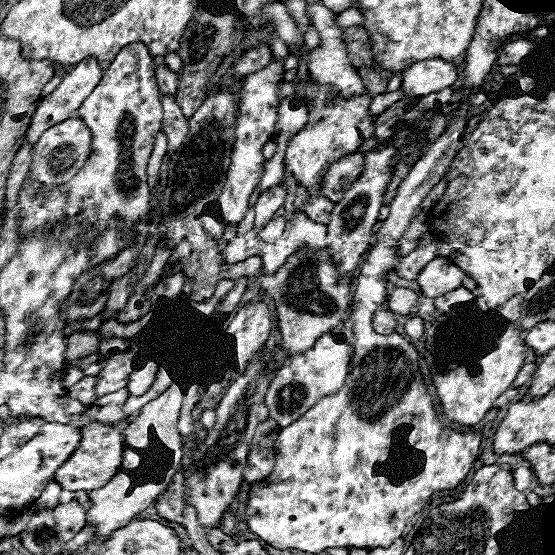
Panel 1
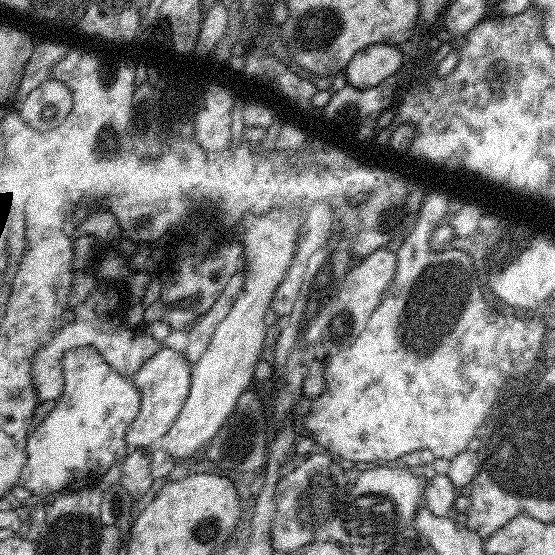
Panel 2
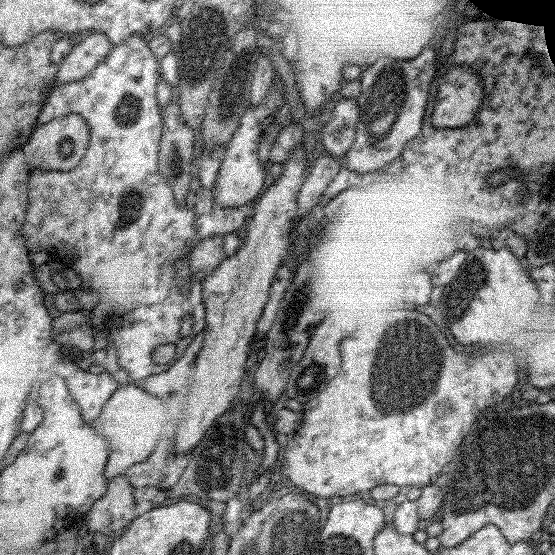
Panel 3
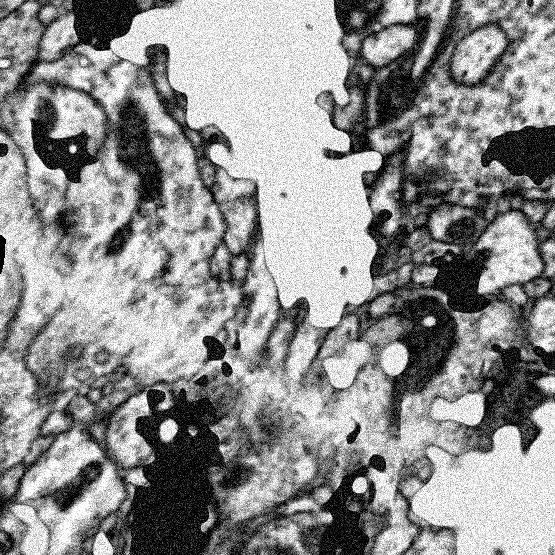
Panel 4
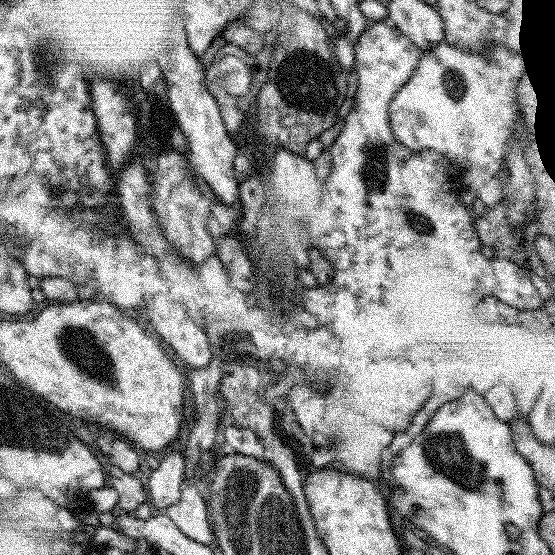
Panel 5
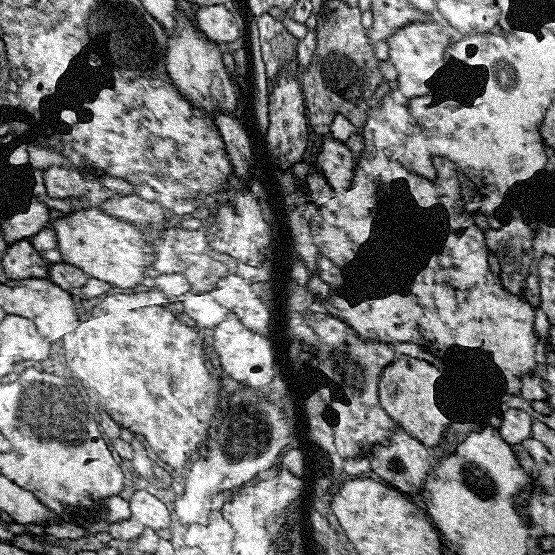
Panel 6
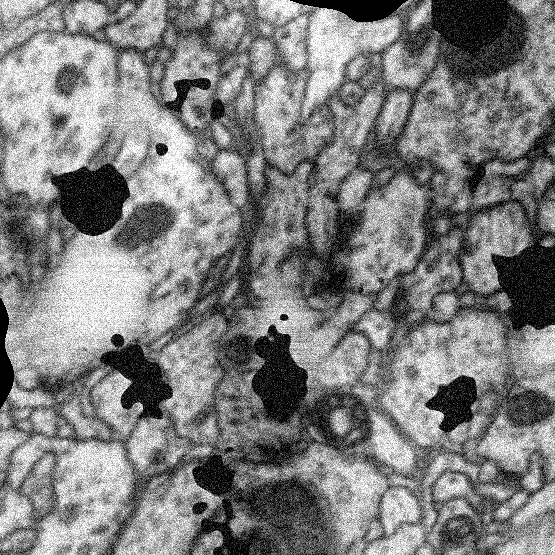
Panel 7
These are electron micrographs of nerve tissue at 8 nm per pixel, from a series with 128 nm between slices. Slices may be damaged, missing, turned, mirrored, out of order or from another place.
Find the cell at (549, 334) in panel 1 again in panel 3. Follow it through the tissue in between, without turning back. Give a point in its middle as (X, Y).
(546, 279)

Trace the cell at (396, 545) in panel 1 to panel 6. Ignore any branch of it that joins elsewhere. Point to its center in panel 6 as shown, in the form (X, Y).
(146, 510)

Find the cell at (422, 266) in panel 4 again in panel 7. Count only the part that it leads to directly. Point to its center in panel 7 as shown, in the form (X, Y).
(445, 306)

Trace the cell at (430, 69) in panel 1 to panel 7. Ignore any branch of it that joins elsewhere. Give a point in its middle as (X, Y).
(376, 36)

